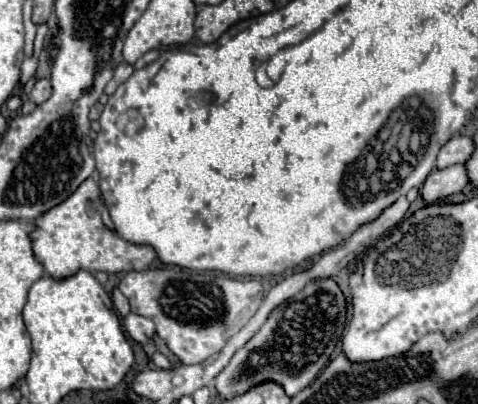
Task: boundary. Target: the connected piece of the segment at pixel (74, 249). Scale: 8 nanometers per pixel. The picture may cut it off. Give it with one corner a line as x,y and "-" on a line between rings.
88,177
66,201
62,201
58,207
52,207
50,211
42,213
38,219
36,219
36,229
30,233
30,239
32,239
32,247
34,247
34,257
42,263
44,271
52,277
52,279
64,279
64,277
70,277
74,275
74,271
90,271
90,273
96,273
96,271
104,271
104,273
128,273
130,269
132,271
144,271
150,267
150,263
154,261
156,253
150,245
134,245
134,243
128,243
124,239
120,239
114,231
106,229
102,219
100,219
100,189
98,189
98,183

